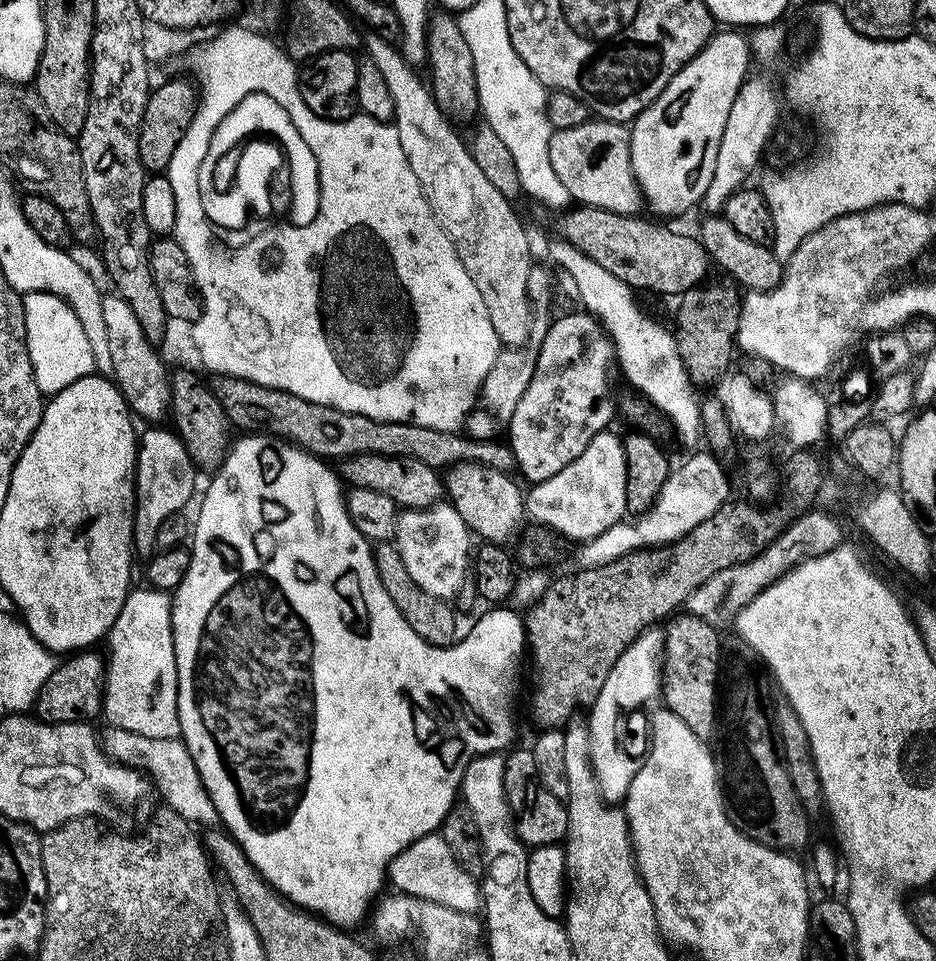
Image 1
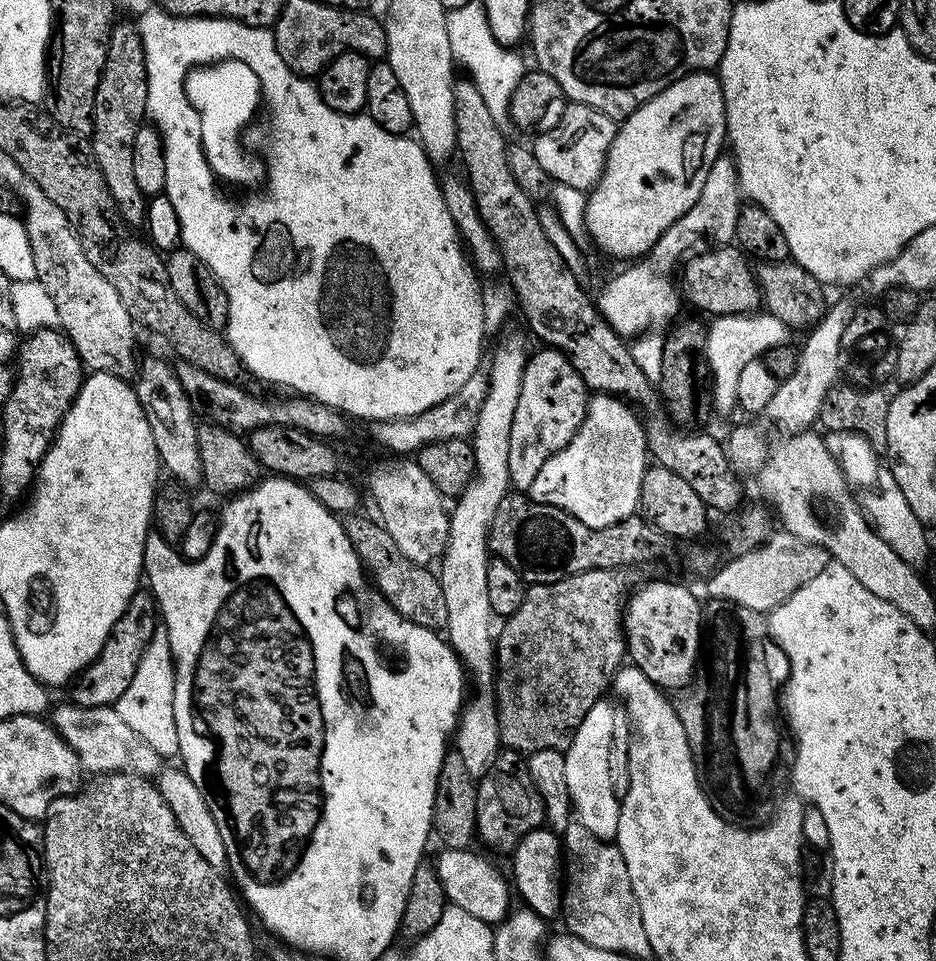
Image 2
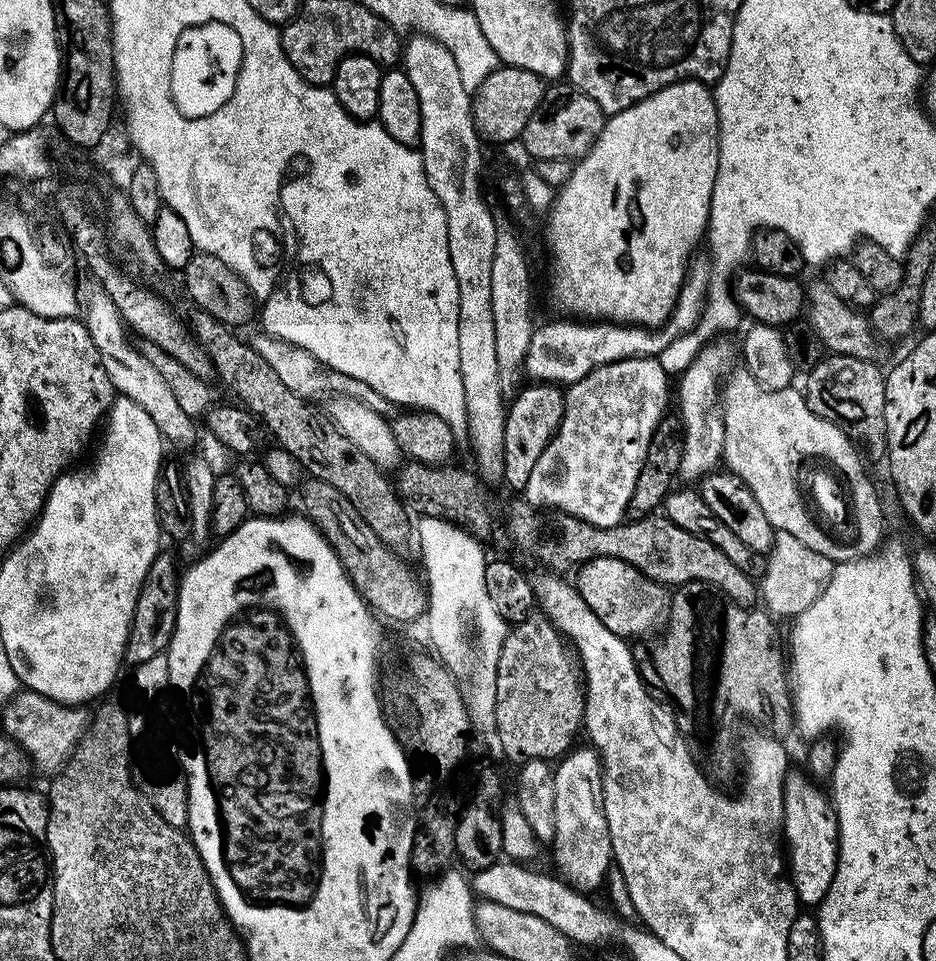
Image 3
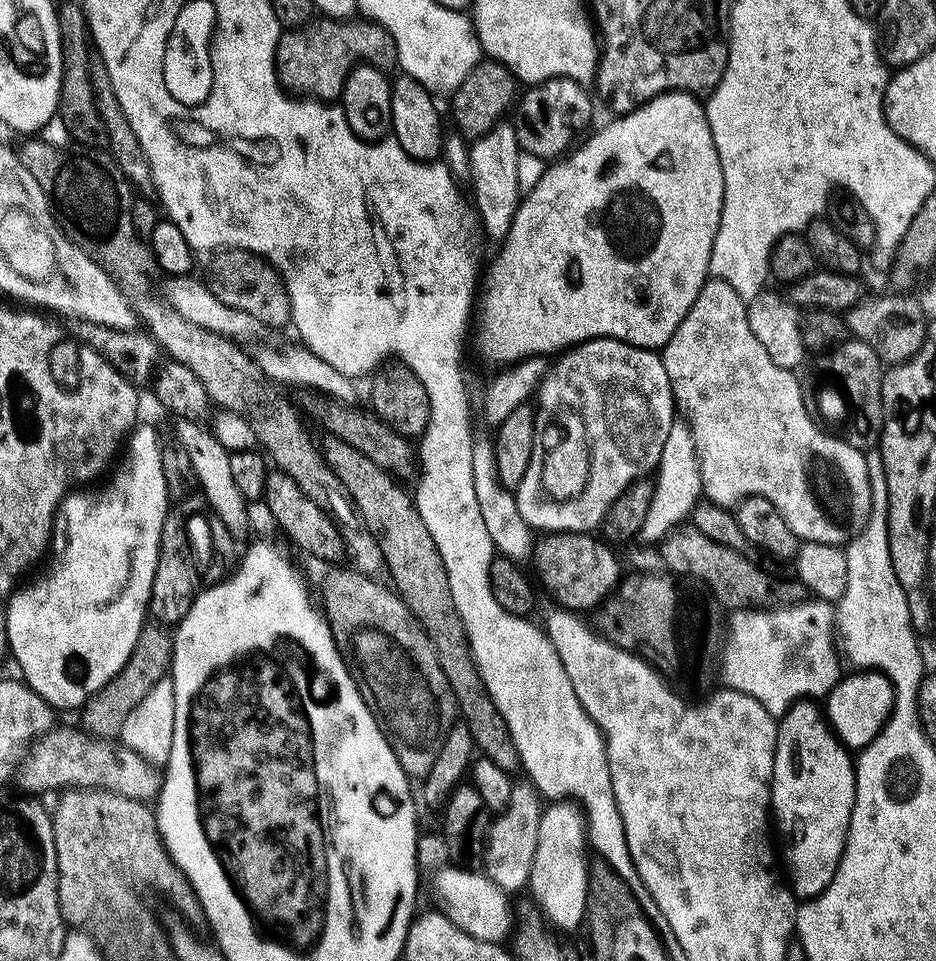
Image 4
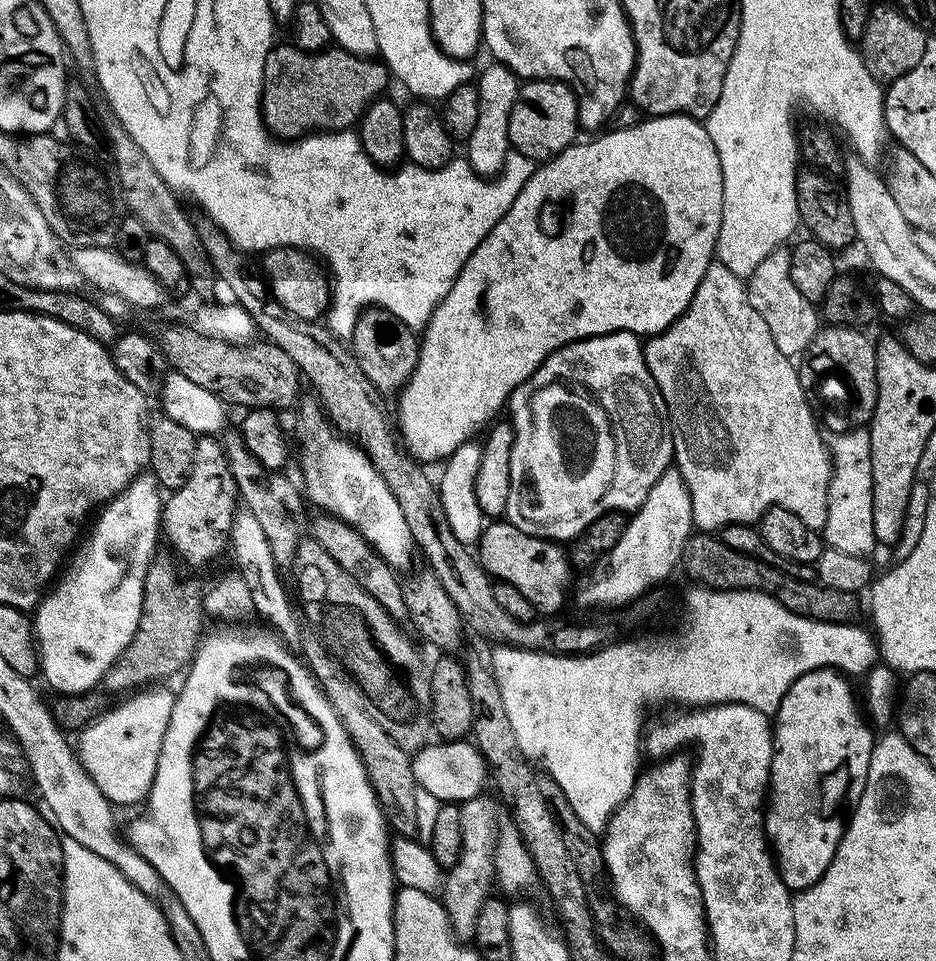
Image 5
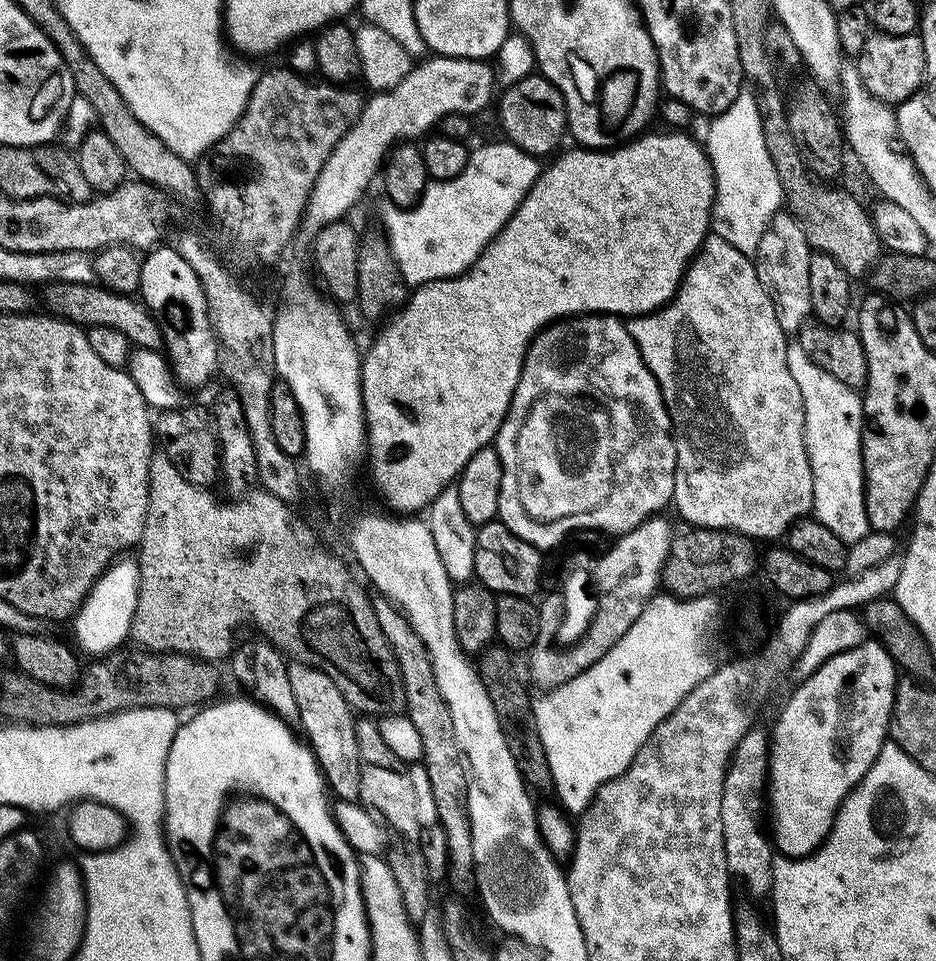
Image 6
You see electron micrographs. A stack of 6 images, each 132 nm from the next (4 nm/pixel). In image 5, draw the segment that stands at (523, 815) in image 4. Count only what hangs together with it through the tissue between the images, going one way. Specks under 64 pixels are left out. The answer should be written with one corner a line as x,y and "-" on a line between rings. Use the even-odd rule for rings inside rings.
483,795
475,796
473,800
465,800
463,804
460,805
460,813
462,814
462,854
458,858
458,862
454,867
447,869
446,875
442,880
442,903
444,905
444,910
448,915
448,921
452,923
452,934
460,942
472,942
476,939
476,915
481,906
484,905
484,901
489,899
490,893
488,892
491,888
494,888
494,845
498,839
498,828
496,832
496,816
492,813
492,804
488,800
484,800

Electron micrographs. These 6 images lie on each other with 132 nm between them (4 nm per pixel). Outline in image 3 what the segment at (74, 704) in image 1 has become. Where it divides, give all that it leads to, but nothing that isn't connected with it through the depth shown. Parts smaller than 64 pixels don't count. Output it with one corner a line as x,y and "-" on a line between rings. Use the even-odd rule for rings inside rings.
167,550
157,554
142,582
142,590
138,594
138,602
134,606
134,618
122,657
125,665
135,666
142,662
150,662
150,658
167,653
168,643
172,640
176,629
180,578
181,573
178,568
176,572
175,558

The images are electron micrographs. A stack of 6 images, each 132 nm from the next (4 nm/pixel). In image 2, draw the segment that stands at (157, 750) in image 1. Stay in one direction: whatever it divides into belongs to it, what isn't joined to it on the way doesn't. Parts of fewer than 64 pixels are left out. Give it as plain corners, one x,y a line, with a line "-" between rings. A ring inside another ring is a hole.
69,707
69,712
56,712
50,716
51,723
67,744
80,757
80,766
88,774
130,772
133,776
152,778
162,767
162,758
131,726
111,708

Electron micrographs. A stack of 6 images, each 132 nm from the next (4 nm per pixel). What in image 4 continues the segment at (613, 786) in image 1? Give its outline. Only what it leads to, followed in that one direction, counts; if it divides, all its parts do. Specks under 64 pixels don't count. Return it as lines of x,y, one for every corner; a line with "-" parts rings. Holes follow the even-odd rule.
575,802
549,803
540,817
538,850
534,850
526,888
532,891
535,907
544,913
545,921
561,933
574,931
586,920
590,860
584,857
584,848
586,852
586,817
580,805

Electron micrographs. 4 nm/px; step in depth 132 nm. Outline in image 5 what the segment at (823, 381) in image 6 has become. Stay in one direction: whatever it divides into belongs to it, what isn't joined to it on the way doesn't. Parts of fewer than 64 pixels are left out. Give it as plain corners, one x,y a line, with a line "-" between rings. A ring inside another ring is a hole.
856,426
851,429
853,432
840,432
837,436
828,436
826,443
829,452
832,454
832,481
828,487
828,517
822,529
822,535
826,541
827,547
834,550
842,550
842,554
854,554
855,556
867,557
868,551
874,548
872,538
872,463
870,462
870,434
868,428
864,426

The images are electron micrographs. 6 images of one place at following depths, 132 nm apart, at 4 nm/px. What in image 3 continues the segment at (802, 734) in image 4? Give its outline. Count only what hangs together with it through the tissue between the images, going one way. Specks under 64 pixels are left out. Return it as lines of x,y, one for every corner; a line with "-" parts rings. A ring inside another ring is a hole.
789,771
788,777
784,779
782,840
786,845
786,868
796,899
804,906
818,906
826,898
830,882
834,882
840,849
836,811
832,809
829,793
820,788
823,787
803,771

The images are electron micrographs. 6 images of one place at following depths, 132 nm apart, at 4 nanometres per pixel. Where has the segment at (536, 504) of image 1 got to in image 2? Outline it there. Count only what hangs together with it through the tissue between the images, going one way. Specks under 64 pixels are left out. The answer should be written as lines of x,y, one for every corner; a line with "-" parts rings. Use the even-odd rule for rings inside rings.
596,394
589,399
588,413
582,426
574,434
574,438
566,447
558,450
558,454
554,454
550,462
542,466
542,470
538,470
534,486
530,486
526,492
534,502
558,506
574,514
578,522
586,522
586,526
591,528
610,526
637,511
644,470
649,464
648,440
644,436
644,425
637,409
618,396

